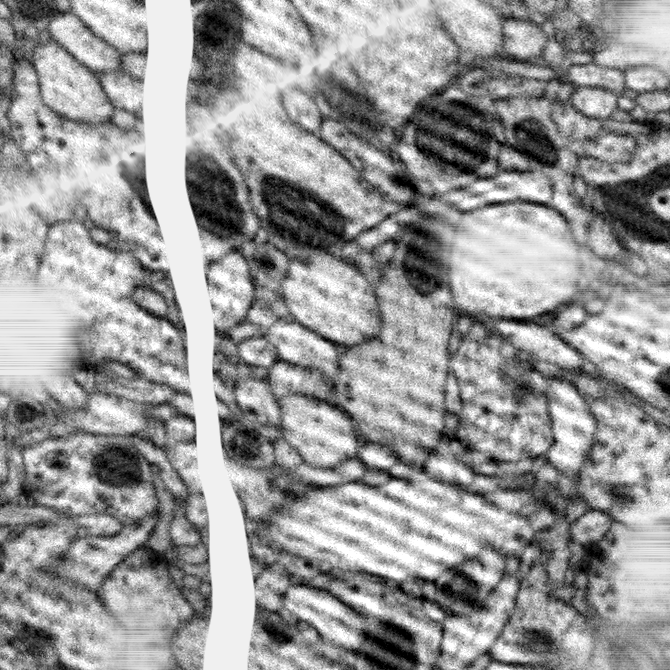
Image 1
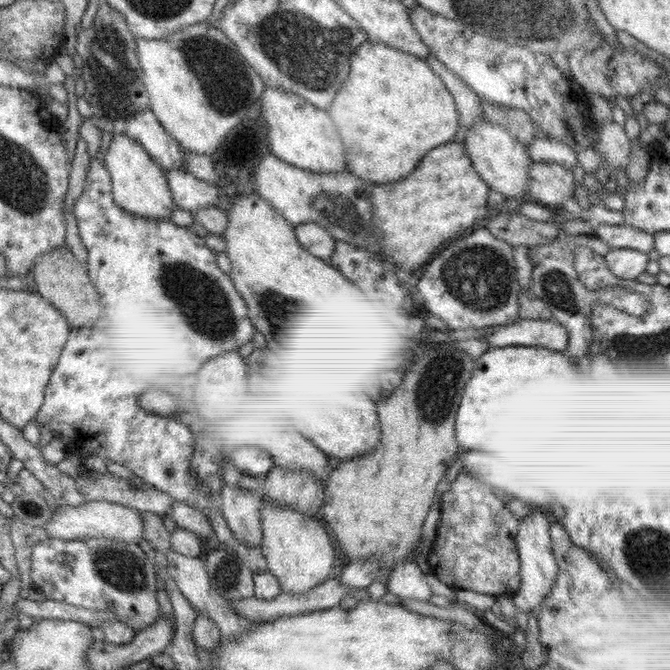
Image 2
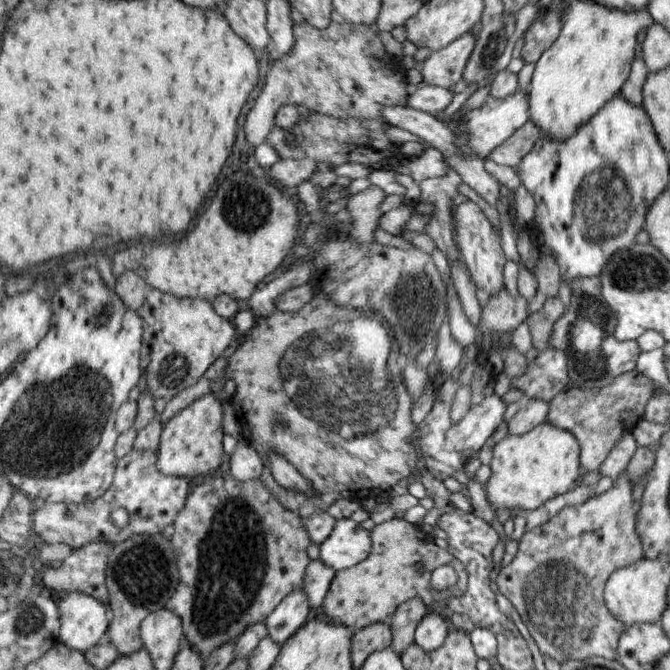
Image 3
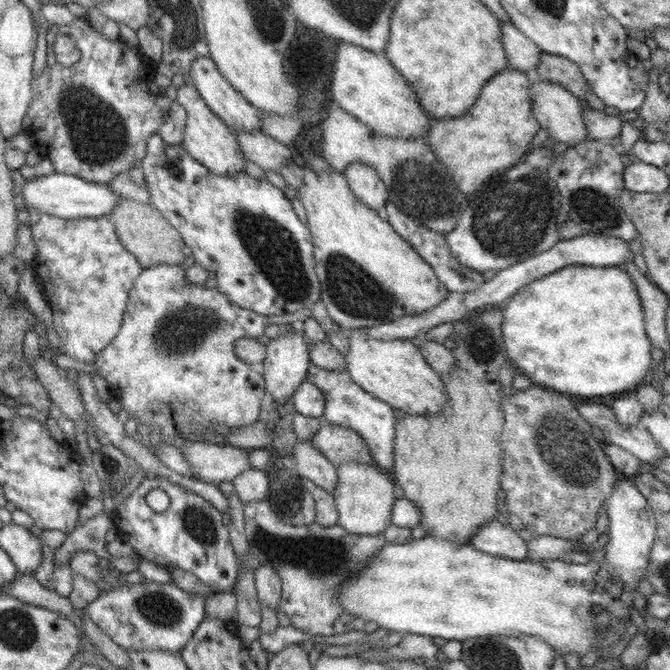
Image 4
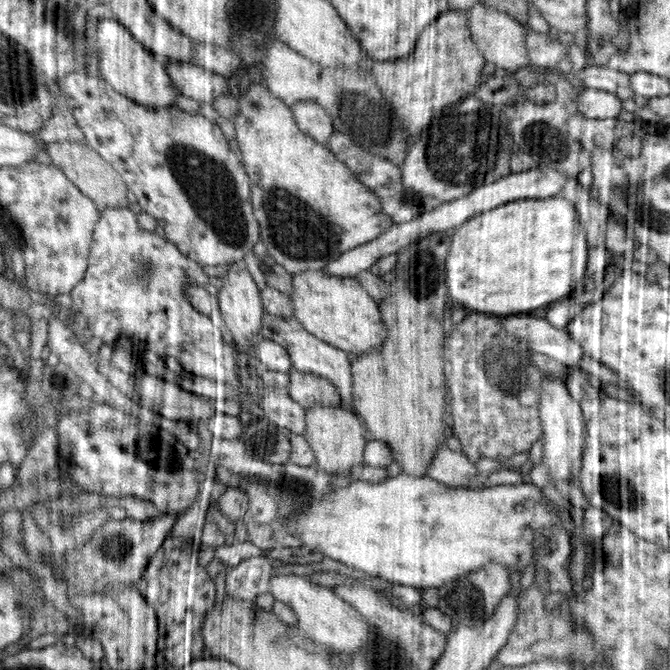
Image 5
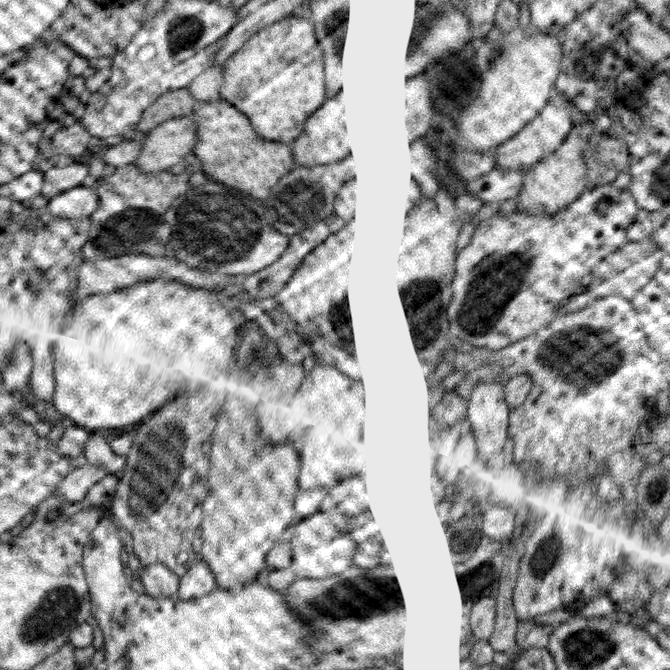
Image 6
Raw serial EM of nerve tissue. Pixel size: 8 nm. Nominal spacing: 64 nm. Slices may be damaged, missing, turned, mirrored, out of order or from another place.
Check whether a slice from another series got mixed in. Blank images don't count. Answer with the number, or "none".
3

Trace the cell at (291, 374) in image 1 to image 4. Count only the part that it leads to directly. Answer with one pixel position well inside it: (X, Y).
(339, 444)

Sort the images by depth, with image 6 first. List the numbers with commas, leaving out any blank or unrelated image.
6, 4, 5, 1, 2

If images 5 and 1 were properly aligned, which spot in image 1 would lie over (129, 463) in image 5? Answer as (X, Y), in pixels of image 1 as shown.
(92, 484)

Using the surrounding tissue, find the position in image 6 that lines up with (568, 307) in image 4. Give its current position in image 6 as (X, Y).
(160, 329)

